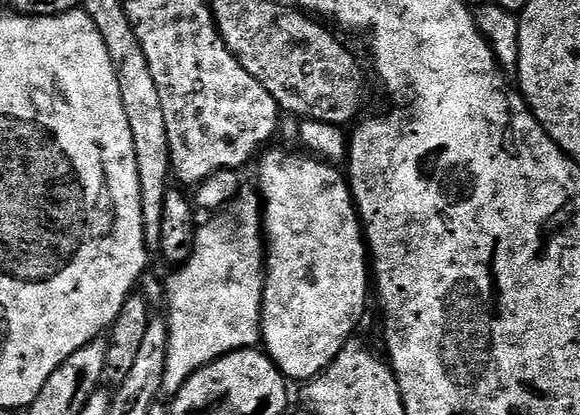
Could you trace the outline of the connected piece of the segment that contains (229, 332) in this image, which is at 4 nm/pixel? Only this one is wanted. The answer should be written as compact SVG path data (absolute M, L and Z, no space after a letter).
M248 186L243 187L239 192L237 199L230 201L217 214L211 215L207 224L203 223L196 234L196 242L192 246L192 254L186 259L185 264L181 265L167 279L164 284L164 304L170 307L170 316L168 315L168 323L170 326L170 338L168 340L168 362L164 366L164 382L162 383L163 393L167 397L173 398L184 386L184 382L188 378L192 378L192 374L196 374L204 366L208 366L212 362L216 362L222 356L226 356L229 352L239 352L241 348L253 348L261 341L262 338L262 295L266 286L266 253L264 251L264 209L259 193Z

